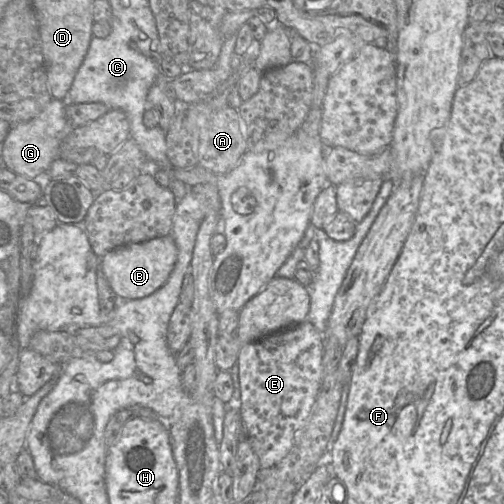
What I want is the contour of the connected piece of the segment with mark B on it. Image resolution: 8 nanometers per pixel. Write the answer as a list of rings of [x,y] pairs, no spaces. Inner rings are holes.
[[[167,235],[116,248],[100,258],[100,267],[118,298],[139,301],[150,298],[165,285],[177,258],[177,245],[172,235]]]

